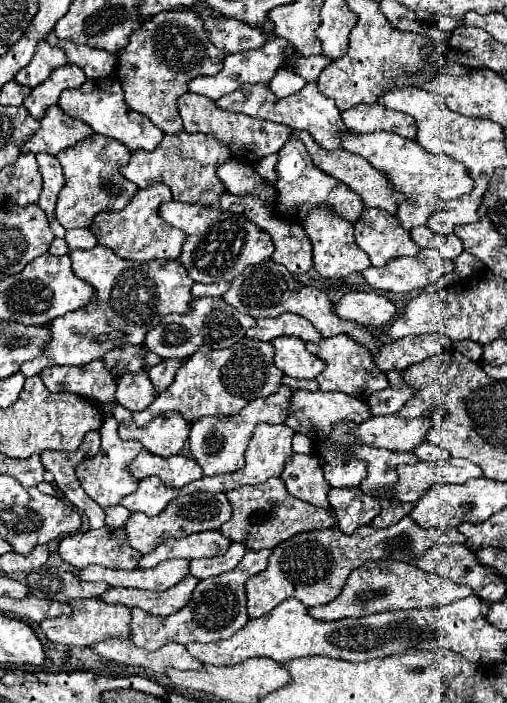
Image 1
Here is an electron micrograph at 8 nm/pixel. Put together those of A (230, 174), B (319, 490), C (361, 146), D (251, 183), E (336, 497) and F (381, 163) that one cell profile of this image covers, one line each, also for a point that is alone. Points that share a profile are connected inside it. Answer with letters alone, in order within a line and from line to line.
A D
B
C F
E

